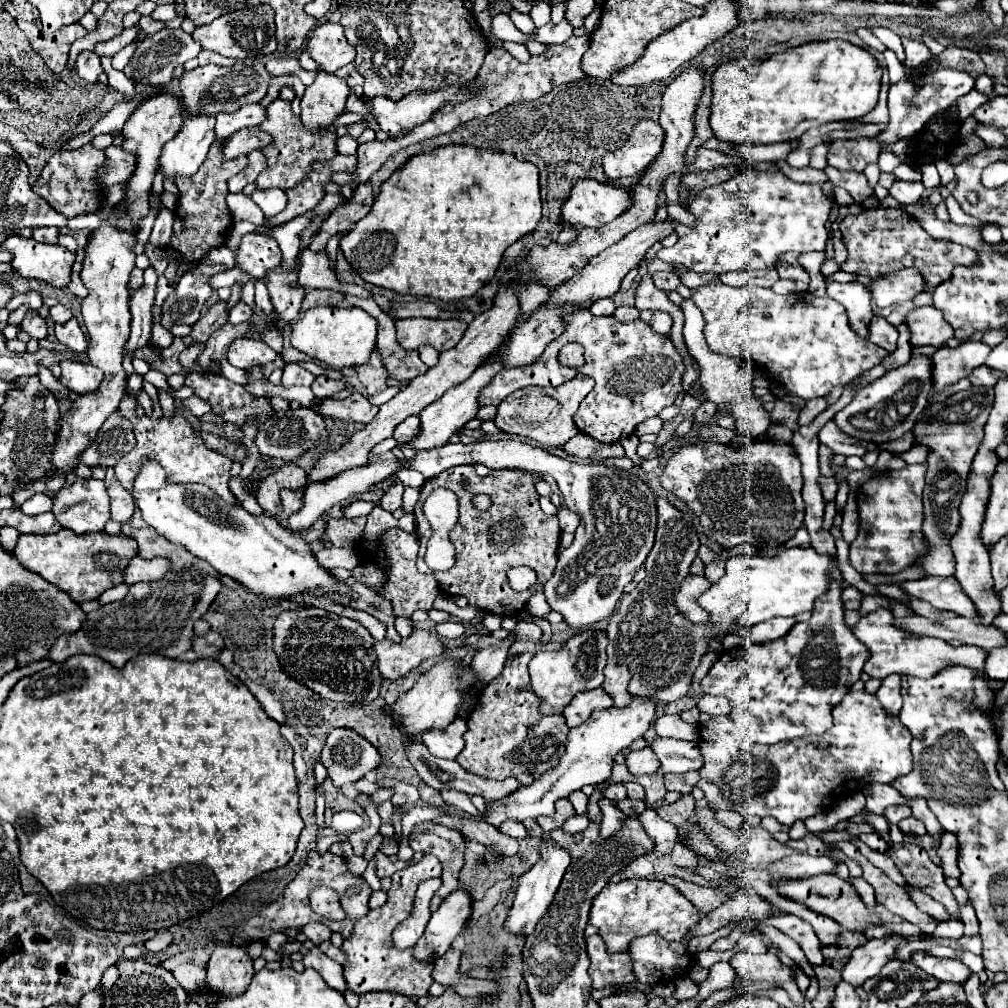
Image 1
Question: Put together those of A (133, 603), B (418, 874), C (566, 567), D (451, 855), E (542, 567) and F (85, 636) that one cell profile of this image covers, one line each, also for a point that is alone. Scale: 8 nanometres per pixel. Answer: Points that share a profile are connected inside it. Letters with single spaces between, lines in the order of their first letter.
A F
B
C
D
E

